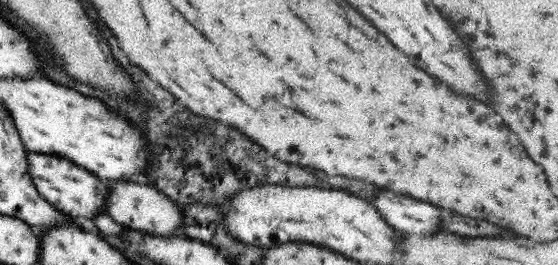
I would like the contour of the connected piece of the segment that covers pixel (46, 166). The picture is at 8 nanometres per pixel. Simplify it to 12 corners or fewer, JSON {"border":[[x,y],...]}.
{"border":[[26,152],[35,189],[87,224],[108,182],[65,158]]}

